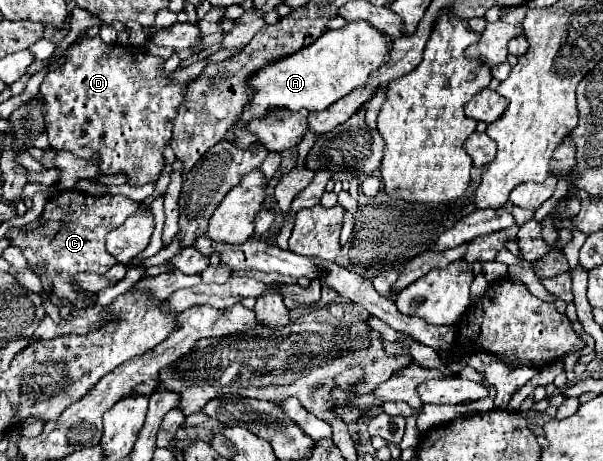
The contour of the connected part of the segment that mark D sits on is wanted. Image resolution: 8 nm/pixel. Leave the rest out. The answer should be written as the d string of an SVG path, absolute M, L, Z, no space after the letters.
M83 37L77 45L65 51L67 61L55 71L49 71L39 87L39 95L45 101L45 119L47 135L55 151L69 151L77 157L99 157L101 173L113 175L125 171L129 183L147 183L157 181L165 161L163 145L171 139L171 127L175 111L185 95L185 85L169 83L169 75L159 71L163 59L143 53L135 47L107 45L99 37Z

